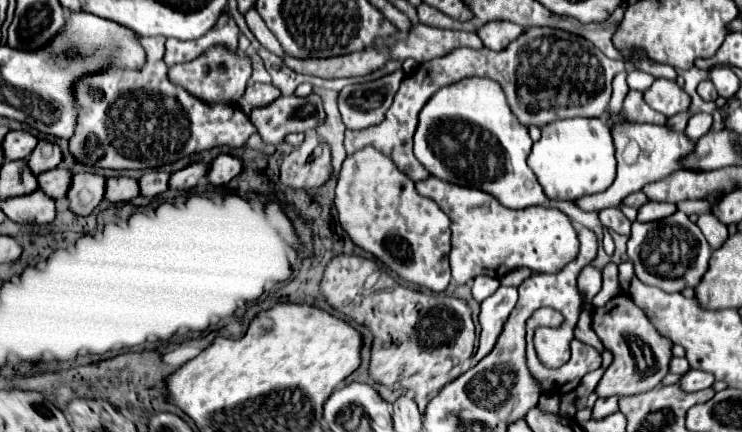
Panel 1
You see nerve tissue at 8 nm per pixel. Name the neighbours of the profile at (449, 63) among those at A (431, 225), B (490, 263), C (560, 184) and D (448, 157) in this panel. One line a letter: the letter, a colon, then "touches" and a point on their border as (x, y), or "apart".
A: touches (387, 157)
B: touches (423, 179)
C: touches (571, 118)
D: touches (449, 85)

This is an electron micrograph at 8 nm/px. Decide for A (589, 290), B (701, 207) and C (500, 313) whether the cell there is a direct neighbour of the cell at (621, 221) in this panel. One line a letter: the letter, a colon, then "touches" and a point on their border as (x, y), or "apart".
A: apart
B: apart
C: apart

